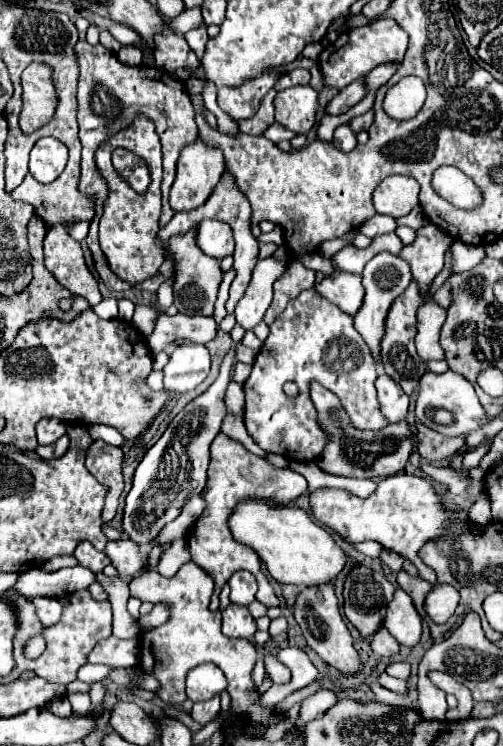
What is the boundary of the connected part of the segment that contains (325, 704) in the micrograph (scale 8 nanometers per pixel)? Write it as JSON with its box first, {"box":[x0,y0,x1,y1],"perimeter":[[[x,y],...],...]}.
{"box":[299,689,337,723],"perimeter":[[[321,689],[301,702],[299,717],[303,723],[313,721],[337,703],[337,695],[329,689]]]}

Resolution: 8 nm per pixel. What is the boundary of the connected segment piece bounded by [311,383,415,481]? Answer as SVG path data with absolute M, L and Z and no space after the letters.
M311 385L311 399L319 411L319 423L329 433L329 443L325 445L323 455L319 457L317 465L331 473L331 475L343 475L343 477L361 477L361 479L373 479L381 481L385 477L391 477L405 469L411 453L413 453L413 431L409 423L403 419L399 423L391 423L379 431L359 431L349 425L349 419L345 411L339 405L339 399L321 385Z

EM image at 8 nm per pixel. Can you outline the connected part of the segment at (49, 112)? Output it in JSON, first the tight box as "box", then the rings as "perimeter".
{"box":[19,63,57,135],"perimeter":[[[31,63],[23,71],[23,111],[19,115],[19,127],[31,135],[47,125],[55,115],[57,93],[53,85],[53,73],[49,65]]]}

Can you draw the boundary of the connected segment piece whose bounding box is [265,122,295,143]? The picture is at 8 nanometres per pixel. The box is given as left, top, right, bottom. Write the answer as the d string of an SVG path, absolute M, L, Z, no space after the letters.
M275 122L267 131L265 131L265 137L269 139L269 141L273 141L273 143L279 143L279 141L289 141L291 137L293 137L295 133L291 133L291 131L287 131L287 129L283 129L279 123Z

